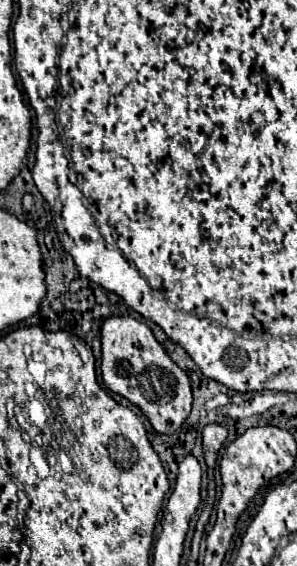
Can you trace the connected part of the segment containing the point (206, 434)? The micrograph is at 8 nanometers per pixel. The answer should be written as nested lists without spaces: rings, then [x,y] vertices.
[[[212,423],[212,425],[206,425],[204,431],[202,431],[202,439],[204,439],[204,455],[206,455],[206,465],[210,469],[210,475],[214,471],[214,465],[216,465],[216,457],[224,445],[228,437],[228,431],[224,429],[224,426],[218,425],[218,423]]]

